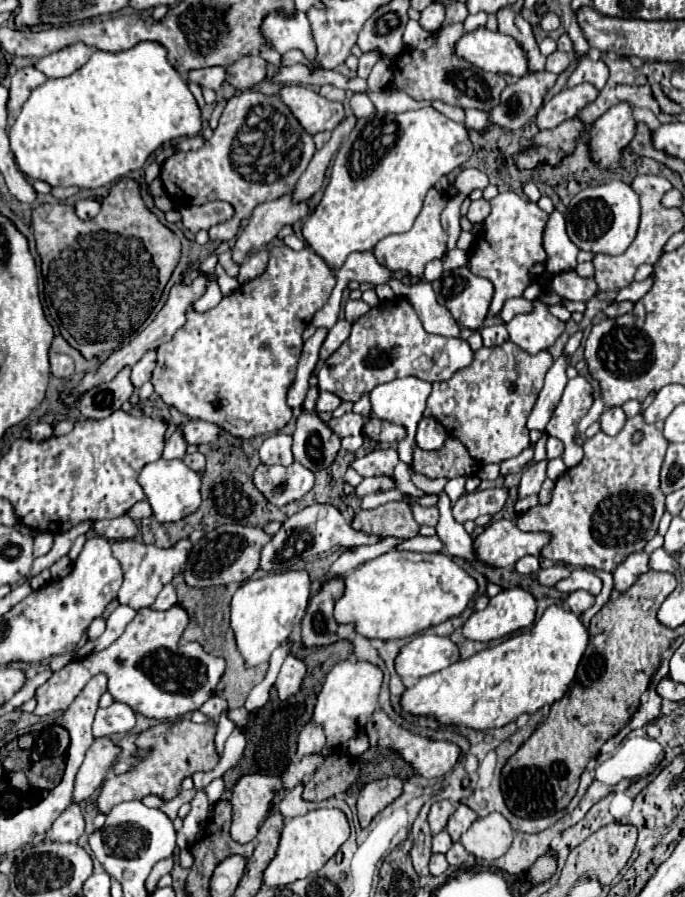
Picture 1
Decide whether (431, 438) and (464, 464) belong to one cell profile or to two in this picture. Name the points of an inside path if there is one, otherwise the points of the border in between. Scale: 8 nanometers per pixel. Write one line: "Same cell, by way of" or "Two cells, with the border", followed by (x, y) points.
Two cells, with the border (416, 445), (419, 448), (421, 448), (421, 450), (440, 450), (443, 447), (443, 444), (445, 443), (445, 440), (448, 438), (448, 436)

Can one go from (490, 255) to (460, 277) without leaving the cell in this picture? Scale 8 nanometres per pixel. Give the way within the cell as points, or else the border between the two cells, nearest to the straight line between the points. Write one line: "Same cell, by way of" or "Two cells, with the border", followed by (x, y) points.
Two cells, with the border (468, 266), (473, 274), (487, 278), (494, 286), (494, 296), (488, 309), (488, 316)

